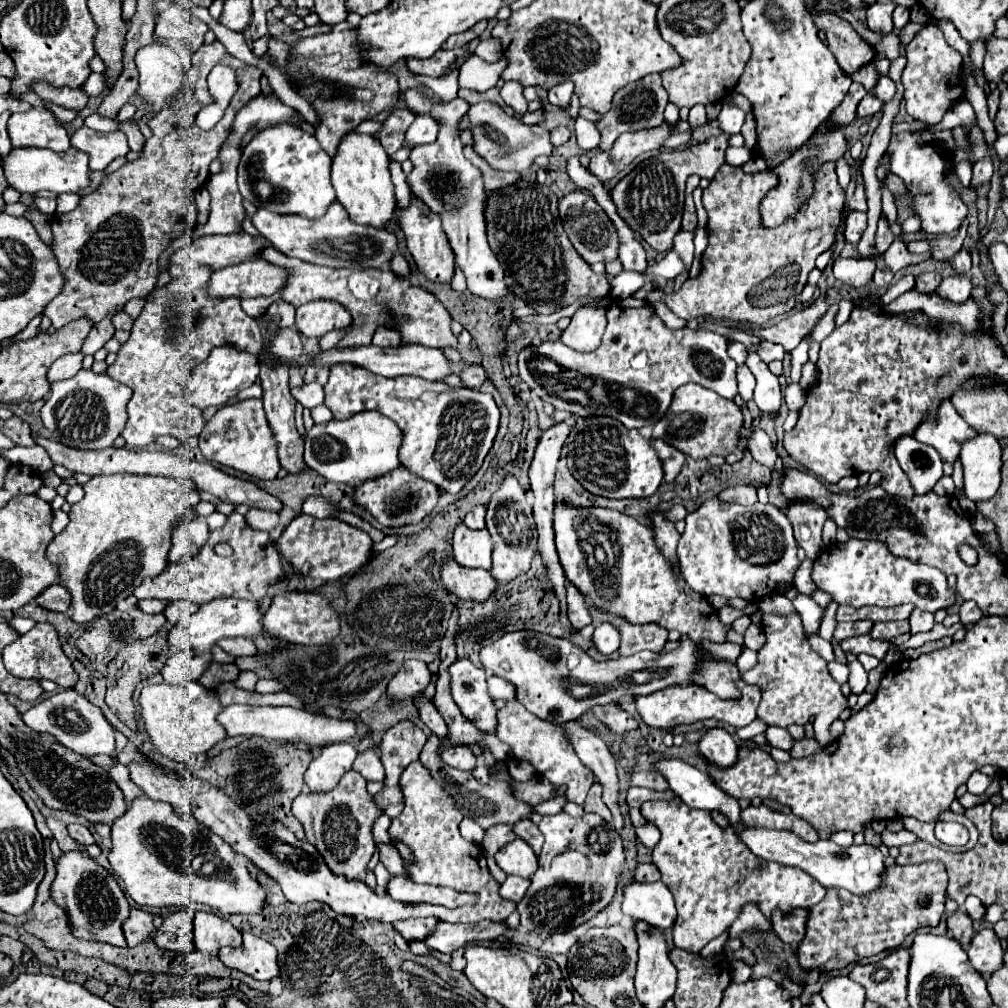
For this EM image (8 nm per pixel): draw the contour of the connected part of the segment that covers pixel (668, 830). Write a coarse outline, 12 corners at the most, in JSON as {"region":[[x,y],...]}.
{"region":[[678,797],[644,801],[674,945],[698,953],[748,903],[812,907],[826,887],[760,861]]}

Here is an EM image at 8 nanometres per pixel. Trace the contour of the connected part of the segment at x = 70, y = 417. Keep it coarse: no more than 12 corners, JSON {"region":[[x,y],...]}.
{"region":[[80,369],[52,383],[42,423],[74,449],[106,449],[132,389]]}

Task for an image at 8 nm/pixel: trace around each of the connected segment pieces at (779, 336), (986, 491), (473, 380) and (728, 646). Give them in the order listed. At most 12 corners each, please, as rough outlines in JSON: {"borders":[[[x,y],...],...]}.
{"borders":[[[824,295],[766,329],[746,329],[792,351],[828,309]],[[976,431],[960,451],[972,501],[1000,487],[1000,443]],[[480,363],[460,373],[464,387],[480,389],[486,381],[486,369]],[[720,643],[708,645],[710,657],[718,661],[736,661],[742,653],[742,645],[738,643]]]}

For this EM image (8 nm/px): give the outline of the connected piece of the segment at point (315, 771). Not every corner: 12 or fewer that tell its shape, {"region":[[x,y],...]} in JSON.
{"region":[[334,743],[304,773],[312,791],[330,791],[352,769],[352,743]]}

